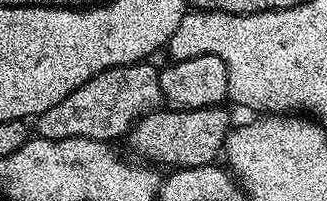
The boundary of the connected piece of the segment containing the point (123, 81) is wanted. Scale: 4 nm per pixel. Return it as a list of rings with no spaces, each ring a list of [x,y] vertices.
[[[138,61],[135,65],[113,67],[93,75],[77,91],[65,95],[61,103],[34,118],[33,129],[38,136],[54,141],[84,137],[115,143],[118,137],[126,138],[142,117],[154,113],[163,104],[159,69],[147,61]]]

